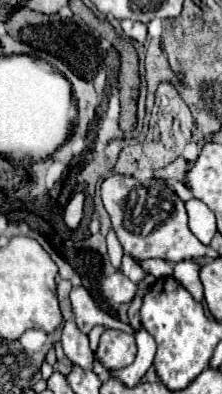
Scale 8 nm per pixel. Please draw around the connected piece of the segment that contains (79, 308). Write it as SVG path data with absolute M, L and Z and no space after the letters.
M74 287L70 293L70 301L72 301L76 325L84 333L90 333L90 329L94 325L102 325L106 329L121 329L131 334L135 333L129 324L125 324L102 311L84 287Z

